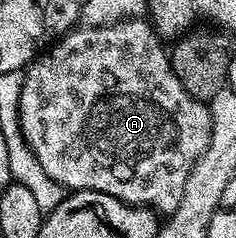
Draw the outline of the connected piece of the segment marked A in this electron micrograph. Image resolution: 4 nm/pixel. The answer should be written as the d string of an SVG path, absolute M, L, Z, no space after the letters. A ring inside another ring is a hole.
M139 17L121 19L118 23L109 23L103 27L82 25L67 31L57 42L47 46L25 68L22 92L18 98L18 127L36 161L44 165L44 173L48 173L50 180L58 183L63 189L108 193L122 203L129 203L135 207L148 207L168 217L174 212L176 205L180 205L180 197L184 197L184 181L188 181L188 173L192 173L194 163L202 156L210 140L210 108L203 100L192 97L188 89L184 89L180 77L176 77L172 69L164 40L154 31L153 23Z

